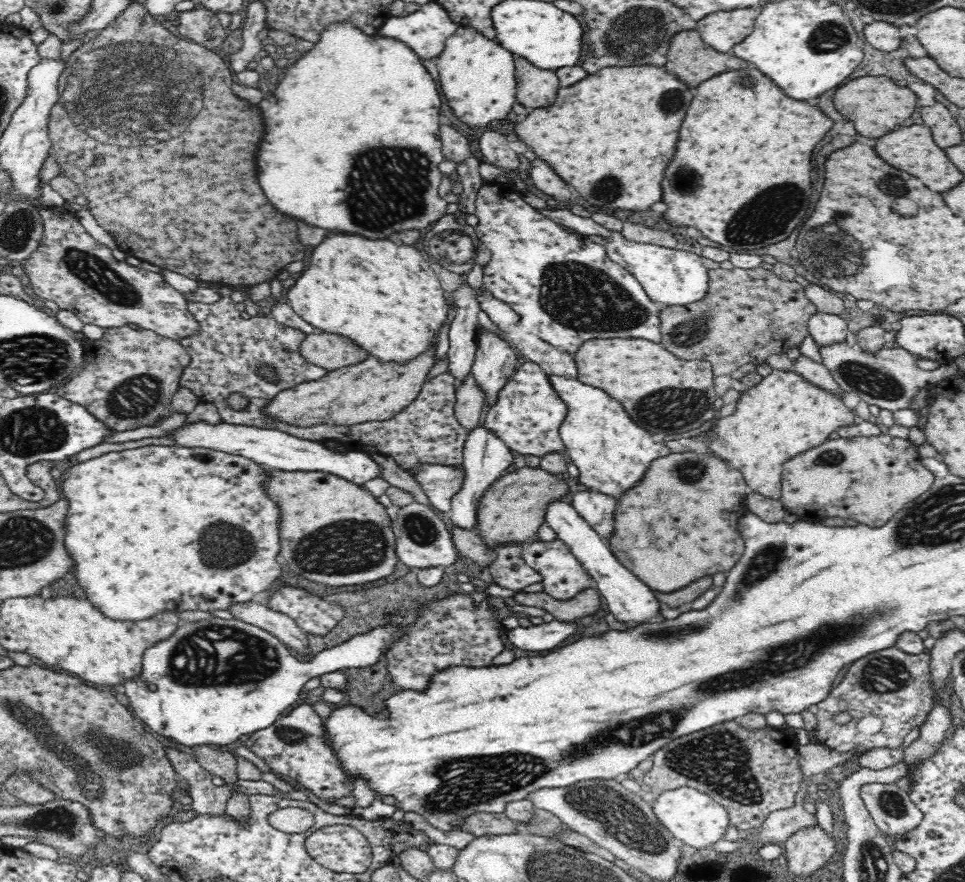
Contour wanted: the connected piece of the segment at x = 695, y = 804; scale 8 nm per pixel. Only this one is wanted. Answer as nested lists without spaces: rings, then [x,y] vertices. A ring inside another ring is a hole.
[[[692,787],[664,791],[651,806],[656,819],[666,826],[668,833],[679,845],[683,844],[688,848],[709,848],[723,839],[730,826],[725,808],[717,804],[711,796]]]

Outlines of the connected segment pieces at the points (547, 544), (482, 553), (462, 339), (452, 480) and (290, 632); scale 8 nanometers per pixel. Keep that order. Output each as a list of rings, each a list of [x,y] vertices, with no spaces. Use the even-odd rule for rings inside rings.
[[[558,537],[550,541],[542,541],[540,538],[524,542],[521,546],[520,558],[530,567],[534,572],[540,575],[540,584],[542,585],[542,592],[548,594],[552,598],[560,601],[573,600],[576,594],[580,594],[586,588],[592,588],[594,579],[588,573],[588,569],[582,566],[578,561],[578,557],[572,554],[571,550],[567,550]]]
[[[446,518],[445,521],[449,527],[450,538],[461,554],[468,556],[481,567],[488,567],[490,563],[493,563],[496,553],[493,550],[487,550],[482,539],[476,534],[475,529],[452,525]]]
[[[467,283],[455,292],[458,310],[452,318],[450,330],[450,349],[448,350],[448,366],[446,373],[454,377],[458,386],[464,378],[471,374],[471,369],[477,358],[477,336],[482,328],[478,320],[480,307],[473,290]]]
[[[418,464],[407,472],[420,484],[428,502],[444,515],[451,509],[452,499],[464,486],[465,468],[460,466],[443,466],[442,464]]]
[[[250,604],[250,606],[245,607],[232,605],[232,613],[239,620],[272,633],[288,648],[292,648],[308,661],[314,657],[308,635],[288,615],[274,612],[262,604]]]

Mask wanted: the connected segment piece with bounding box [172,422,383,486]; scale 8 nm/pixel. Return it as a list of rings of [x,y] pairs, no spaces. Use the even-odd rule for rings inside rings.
[[[226,422],[217,425],[196,423],[190,427],[178,428],[174,432],[176,434],[172,435],[175,435],[175,440],[178,440],[178,444],[182,444],[182,446],[204,446],[204,448],[212,448],[212,450],[224,450],[229,454],[246,458],[256,465],[263,466],[263,468],[288,472],[326,472],[361,486],[374,478],[382,478],[382,466],[373,460],[368,453],[360,451],[342,453],[326,447],[321,441],[302,439],[268,426],[262,428]]]

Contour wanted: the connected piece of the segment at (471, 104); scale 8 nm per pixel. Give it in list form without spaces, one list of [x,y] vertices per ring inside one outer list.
[[[462,26],[447,38],[442,54],[435,58],[435,65],[439,72],[440,88],[446,96],[450,110],[458,121],[470,128],[484,128],[497,121],[503,121],[510,114],[514,106],[516,94],[516,74],[514,74],[514,56],[502,48],[497,41],[484,38],[479,32]]]

